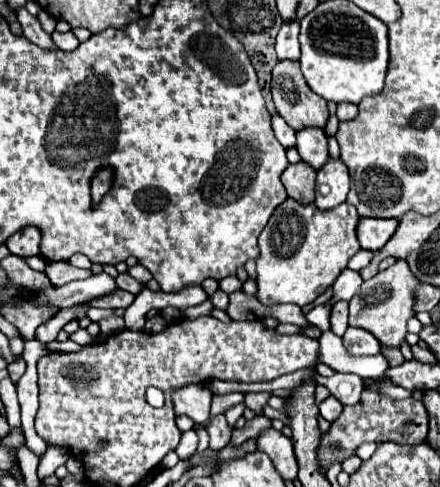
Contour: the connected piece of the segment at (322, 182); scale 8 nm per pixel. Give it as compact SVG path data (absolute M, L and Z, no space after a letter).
M327 160L327 164L317 172L317 196L315 206L321 210L331 210L345 202L349 192L349 172L341 160Z

